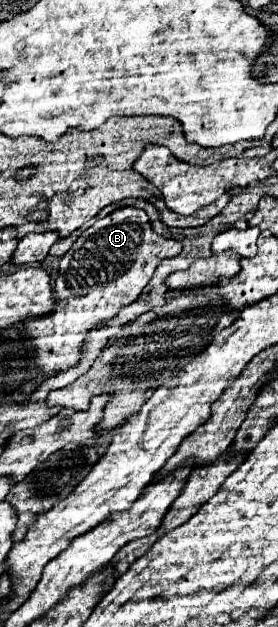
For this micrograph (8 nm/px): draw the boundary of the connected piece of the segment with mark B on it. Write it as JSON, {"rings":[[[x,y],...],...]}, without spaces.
{"rings":[[[118,208],[84,230],[60,258],[54,292],[62,308],[26,322],[26,336],[34,338],[32,348],[36,350],[38,372],[46,376],[74,368],[82,358],[86,334],[112,320],[120,308],[136,302],[156,266],[166,258],[178,256],[180,250],[182,242],[158,236],[150,228],[146,212],[138,208]]]}

